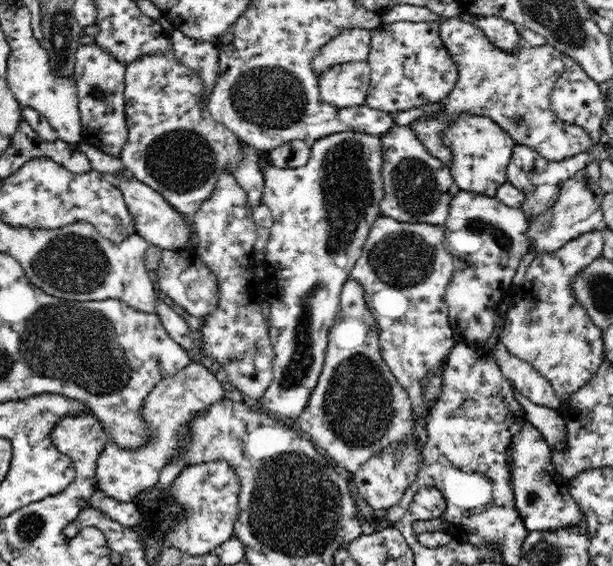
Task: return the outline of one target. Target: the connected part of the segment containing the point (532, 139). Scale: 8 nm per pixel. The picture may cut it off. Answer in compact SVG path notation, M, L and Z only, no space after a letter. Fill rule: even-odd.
M458 16L441 22L439 33L457 66L457 85L449 95L440 100L444 110L436 116L423 116L408 125L437 159L450 165L449 149L443 144L443 131L461 113L489 116L512 136L516 144L533 148L550 162L559 162L591 150L590 137L585 129L561 121L549 109L552 90L565 71L563 55L559 50L547 44L529 47L523 42L511 51L499 49L491 43L483 28L475 27ZM519 119L524 124L515 123Z

